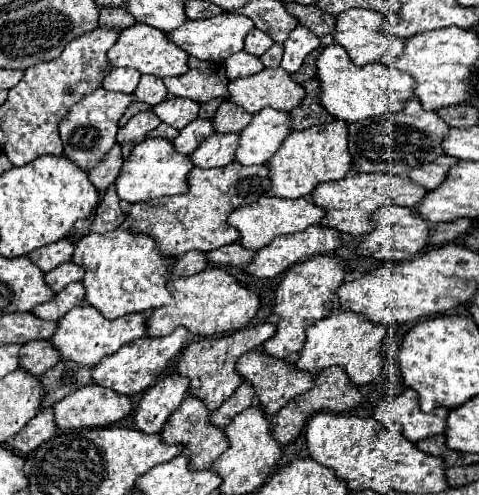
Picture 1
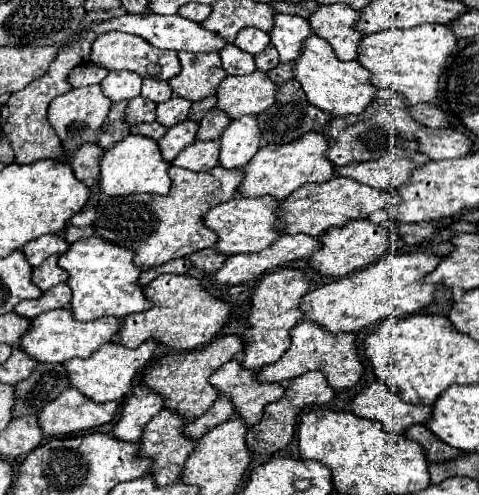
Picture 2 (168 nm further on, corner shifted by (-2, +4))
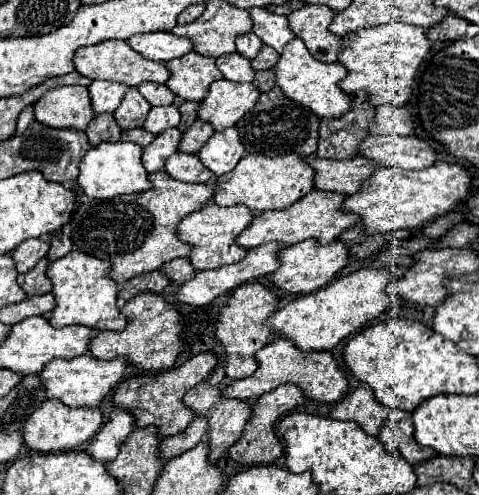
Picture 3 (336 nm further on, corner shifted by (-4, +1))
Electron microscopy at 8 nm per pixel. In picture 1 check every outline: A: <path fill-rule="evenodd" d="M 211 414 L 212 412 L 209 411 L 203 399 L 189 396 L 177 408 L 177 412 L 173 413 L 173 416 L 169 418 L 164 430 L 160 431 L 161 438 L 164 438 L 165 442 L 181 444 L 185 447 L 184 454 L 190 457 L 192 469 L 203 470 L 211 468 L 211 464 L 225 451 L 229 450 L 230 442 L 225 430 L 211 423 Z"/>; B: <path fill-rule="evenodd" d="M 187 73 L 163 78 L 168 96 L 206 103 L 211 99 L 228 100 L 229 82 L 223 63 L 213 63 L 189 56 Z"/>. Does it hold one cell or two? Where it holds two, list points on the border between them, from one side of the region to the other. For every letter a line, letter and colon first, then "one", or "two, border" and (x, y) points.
A: one
B: one

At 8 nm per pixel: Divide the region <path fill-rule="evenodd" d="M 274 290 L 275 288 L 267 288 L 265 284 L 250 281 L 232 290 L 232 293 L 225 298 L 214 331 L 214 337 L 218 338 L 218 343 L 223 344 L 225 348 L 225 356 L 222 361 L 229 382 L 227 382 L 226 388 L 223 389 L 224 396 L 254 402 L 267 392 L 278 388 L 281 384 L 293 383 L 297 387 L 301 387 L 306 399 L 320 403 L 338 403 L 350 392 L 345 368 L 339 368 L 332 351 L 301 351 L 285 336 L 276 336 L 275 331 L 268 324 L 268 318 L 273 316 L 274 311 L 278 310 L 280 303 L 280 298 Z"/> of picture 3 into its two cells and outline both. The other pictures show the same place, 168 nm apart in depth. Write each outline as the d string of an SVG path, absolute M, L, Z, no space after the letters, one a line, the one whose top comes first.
M250 281L232 290L232 293L225 298L225 303L218 315L214 337L218 338L218 343L223 344L225 348L222 361L226 368L227 380L253 375L258 367L257 358L255 358L257 351L267 346L271 338L276 336L275 331L268 324L268 318L278 310L280 303L280 298L274 290L275 288L267 288L265 284Z
M278 335L271 338L267 346L257 351L255 358L258 367L254 374L247 378L229 380L223 389L225 397L254 402L267 392L287 383L301 387L306 399L320 403L338 403L350 392L345 368L339 368L332 351L301 351L291 340Z

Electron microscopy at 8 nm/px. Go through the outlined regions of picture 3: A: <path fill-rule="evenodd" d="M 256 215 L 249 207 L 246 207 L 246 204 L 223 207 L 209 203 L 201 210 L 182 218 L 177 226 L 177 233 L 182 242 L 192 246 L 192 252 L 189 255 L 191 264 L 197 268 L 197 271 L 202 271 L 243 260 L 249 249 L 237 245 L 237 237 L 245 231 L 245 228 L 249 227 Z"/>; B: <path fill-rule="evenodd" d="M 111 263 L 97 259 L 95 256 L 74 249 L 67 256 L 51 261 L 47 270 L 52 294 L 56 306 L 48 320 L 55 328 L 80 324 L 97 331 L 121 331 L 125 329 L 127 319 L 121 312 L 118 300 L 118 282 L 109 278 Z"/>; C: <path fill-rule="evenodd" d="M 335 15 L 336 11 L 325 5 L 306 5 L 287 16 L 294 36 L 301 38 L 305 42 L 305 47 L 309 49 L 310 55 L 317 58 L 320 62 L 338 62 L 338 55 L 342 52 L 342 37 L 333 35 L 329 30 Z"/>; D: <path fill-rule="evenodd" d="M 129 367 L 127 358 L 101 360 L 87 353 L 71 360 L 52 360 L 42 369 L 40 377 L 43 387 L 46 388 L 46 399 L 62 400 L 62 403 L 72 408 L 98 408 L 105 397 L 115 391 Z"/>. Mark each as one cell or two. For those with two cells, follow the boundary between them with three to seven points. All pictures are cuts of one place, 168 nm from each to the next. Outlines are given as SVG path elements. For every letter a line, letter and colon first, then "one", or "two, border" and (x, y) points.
A: one
B: one
C: one
D: one

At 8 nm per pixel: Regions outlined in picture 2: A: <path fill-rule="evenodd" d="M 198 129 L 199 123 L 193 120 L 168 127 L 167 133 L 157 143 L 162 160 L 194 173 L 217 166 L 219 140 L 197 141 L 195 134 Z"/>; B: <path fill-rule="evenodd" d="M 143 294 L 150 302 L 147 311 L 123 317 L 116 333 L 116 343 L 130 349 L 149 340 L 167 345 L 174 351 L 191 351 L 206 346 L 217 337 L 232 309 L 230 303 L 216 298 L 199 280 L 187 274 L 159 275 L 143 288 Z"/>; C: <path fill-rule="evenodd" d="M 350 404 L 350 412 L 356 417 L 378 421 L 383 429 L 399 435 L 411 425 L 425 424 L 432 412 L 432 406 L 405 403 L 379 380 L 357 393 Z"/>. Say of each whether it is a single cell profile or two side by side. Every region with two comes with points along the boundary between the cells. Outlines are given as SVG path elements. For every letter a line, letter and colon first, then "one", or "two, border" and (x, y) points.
A: two, border (195, 140), (188, 144), (170, 162)
B: one
C: one

